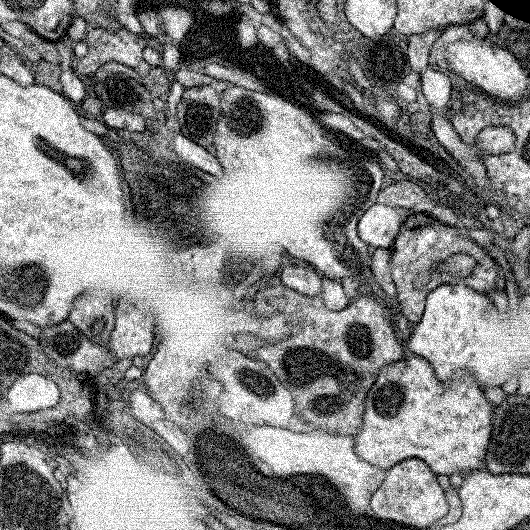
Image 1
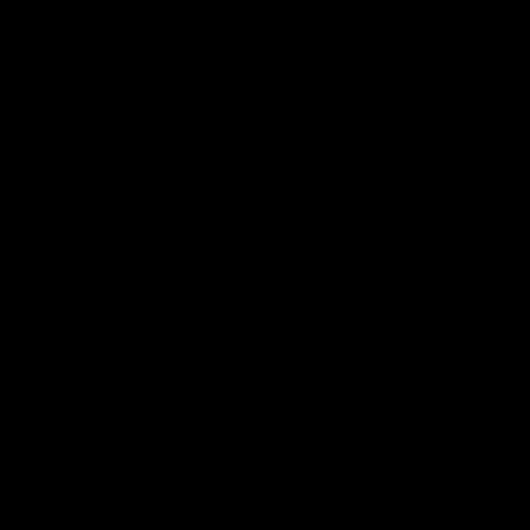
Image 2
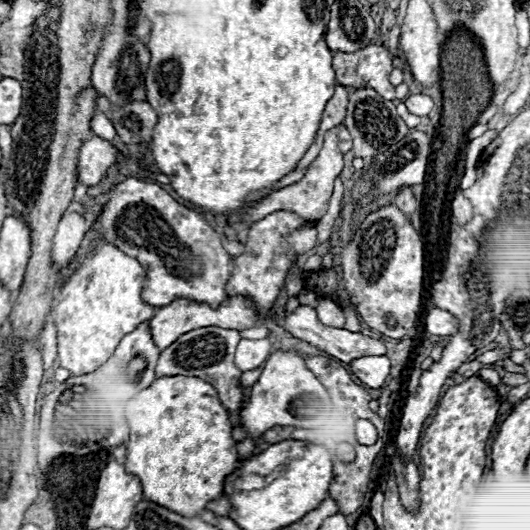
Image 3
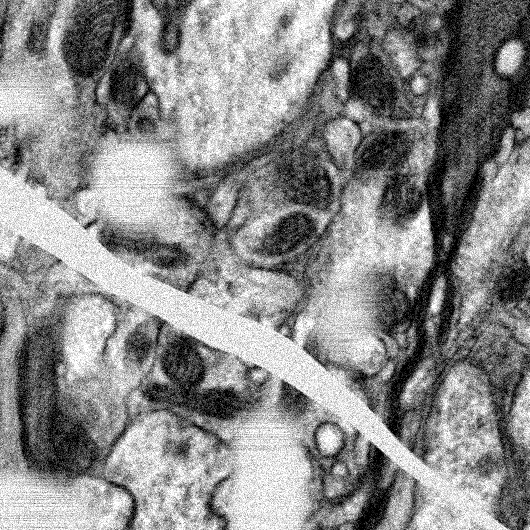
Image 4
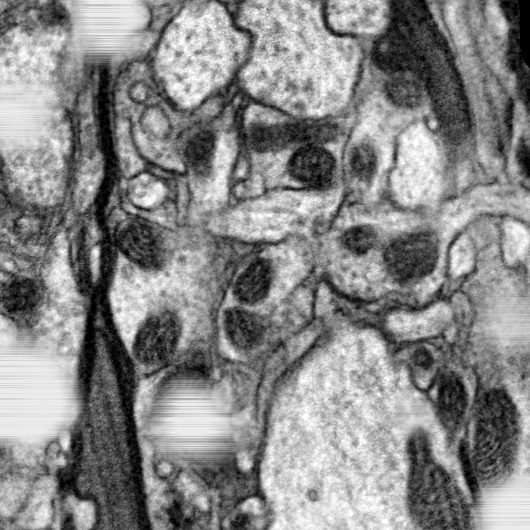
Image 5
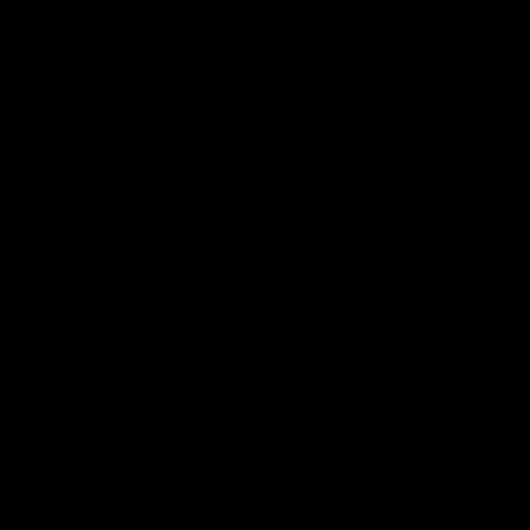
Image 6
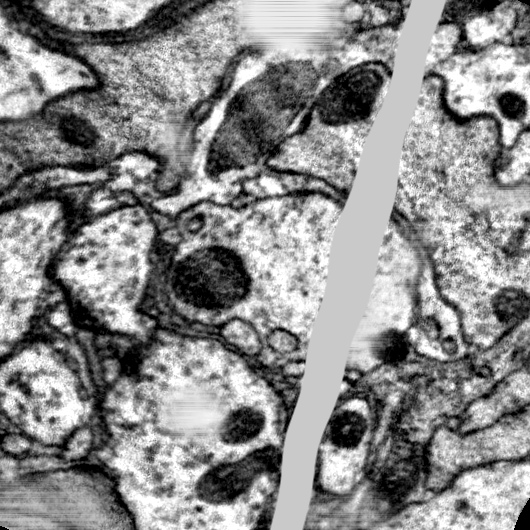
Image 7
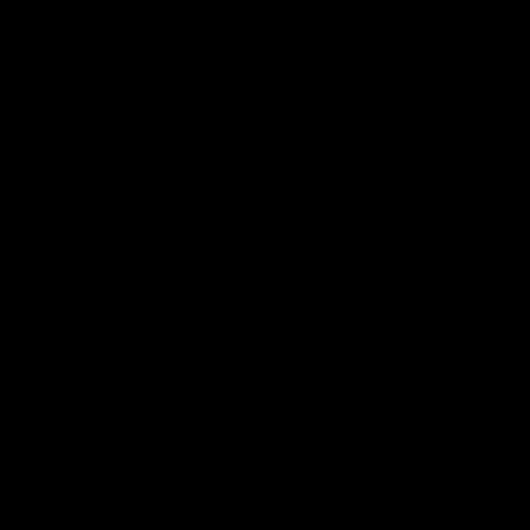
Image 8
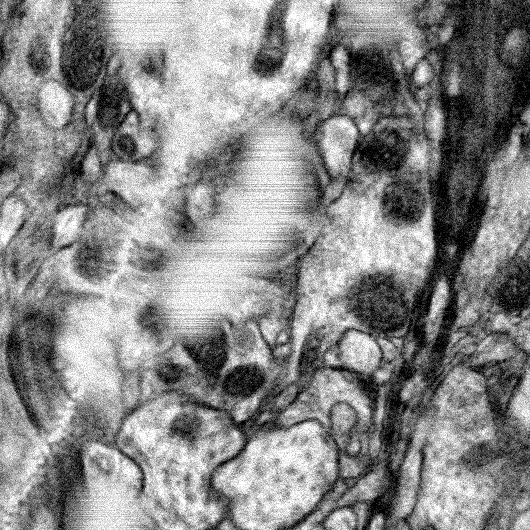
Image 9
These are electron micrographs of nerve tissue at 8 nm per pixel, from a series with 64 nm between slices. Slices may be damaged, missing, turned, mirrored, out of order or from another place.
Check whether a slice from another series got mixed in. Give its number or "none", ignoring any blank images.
7

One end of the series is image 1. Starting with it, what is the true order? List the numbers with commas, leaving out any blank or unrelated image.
1, 9, 4, 5, 3

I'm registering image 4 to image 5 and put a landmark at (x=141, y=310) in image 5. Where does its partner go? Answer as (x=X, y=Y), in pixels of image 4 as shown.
(x=405, y=239)

